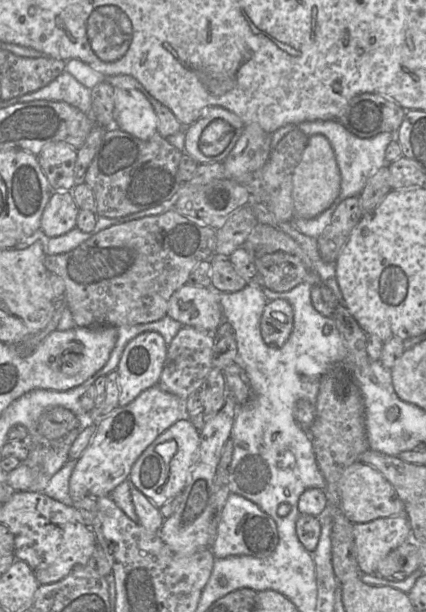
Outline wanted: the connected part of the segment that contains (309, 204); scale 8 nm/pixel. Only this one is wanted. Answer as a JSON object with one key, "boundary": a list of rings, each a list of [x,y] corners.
{"boundary":[[[322,134],[309,137],[302,157],[293,173],[292,199],[294,216],[310,219],[329,208],[340,193],[341,175],[334,150]]]}

